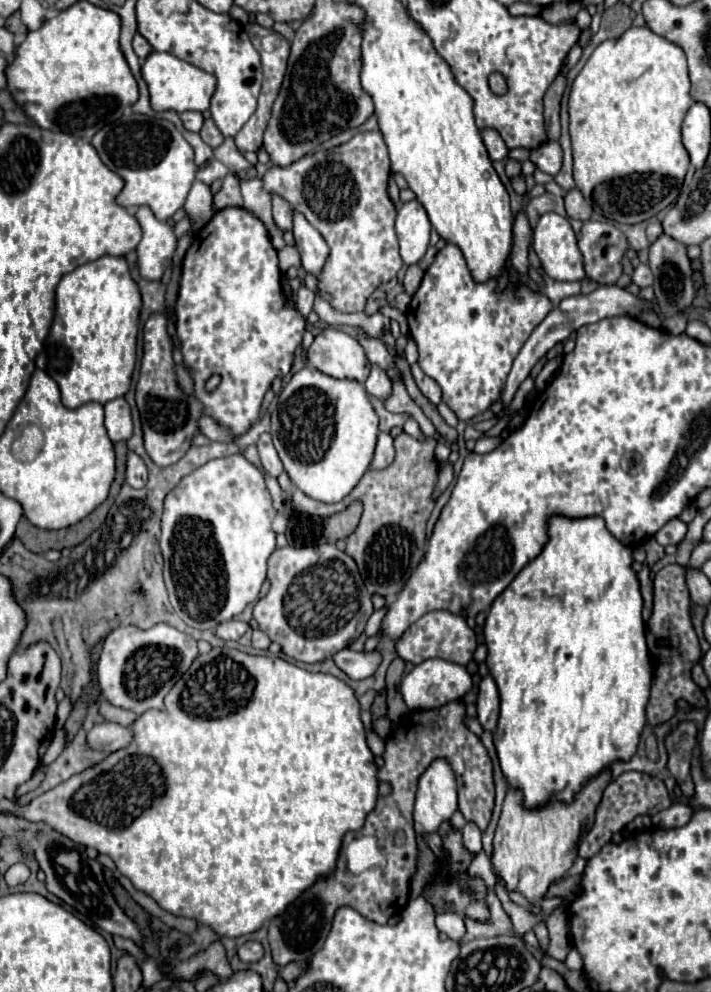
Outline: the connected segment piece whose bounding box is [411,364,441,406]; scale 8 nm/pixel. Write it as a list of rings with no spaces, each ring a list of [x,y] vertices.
[[[413,364],[413,366],[411,366],[411,372],[413,372],[413,378],[415,378],[419,390],[423,392],[423,396],[429,398],[429,400],[437,406],[437,404],[441,402],[441,388],[437,386],[437,382],[431,380],[429,376],[425,376],[423,370],[419,368],[419,364]]]

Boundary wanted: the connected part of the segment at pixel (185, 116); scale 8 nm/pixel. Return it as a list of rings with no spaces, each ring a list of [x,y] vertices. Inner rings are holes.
[[[183,112],[181,114],[181,122],[187,130],[191,132],[199,132],[201,126],[203,126],[203,116],[199,112]]]

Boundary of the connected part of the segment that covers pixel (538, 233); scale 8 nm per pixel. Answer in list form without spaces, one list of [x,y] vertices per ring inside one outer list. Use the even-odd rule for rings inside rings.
[[[555,212],[543,214],[533,230],[533,248],[547,276],[567,282],[583,280],[581,252],[567,218]]]

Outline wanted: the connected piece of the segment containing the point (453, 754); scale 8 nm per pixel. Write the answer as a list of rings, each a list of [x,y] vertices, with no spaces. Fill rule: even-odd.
[[[461,700],[449,702],[433,710],[413,710],[401,718],[397,728],[389,734],[385,746],[385,766],[379,768],[377,778],[387,780],[393,786],[389,796],[379,796],[377,806],[367,816],[365,826],[359,832],[347,834],[347,842],[361,836],[375,836],[387,864],[361,872],[359,876],[349,870],[337,872],[337,880],[319,880],[307,892],[303,892],[281,916],[269,922],[269,946],[277,966],[289,962],[303,962],[317,952],[329,932],[331,916],[339,906],[351,906],[367,920],[385,924],[391,916],[403,912],[409,896],[409,882],[417,872],[415,864],[415,832],[413,832],[413,802],[417,782],[429,764],[437,758],[445,758],[457,778],[459,788],[459,812],[467,822],[475,822],[481,832],[487,830],[495,802],[493,762],[481,744],[481,740],[465,724],[465,704]]]

